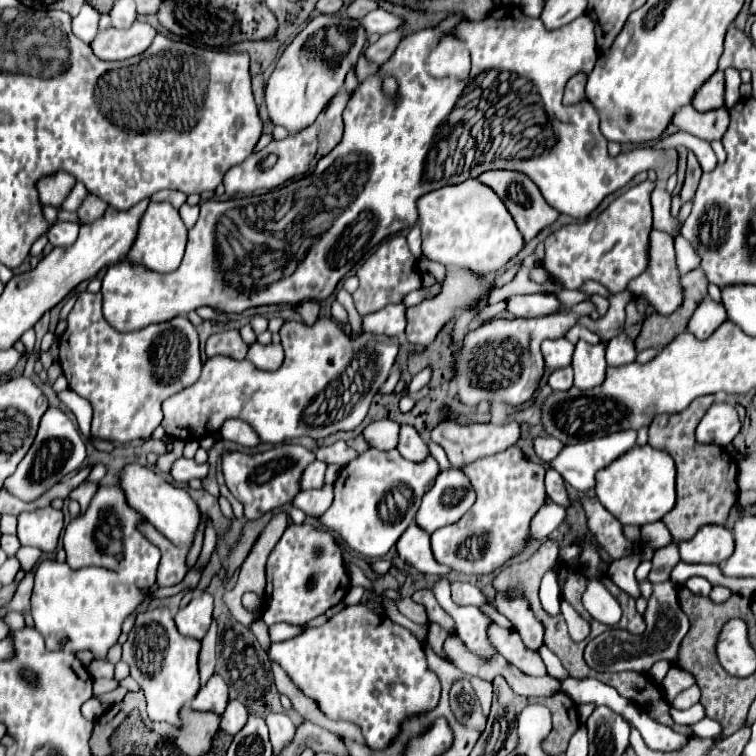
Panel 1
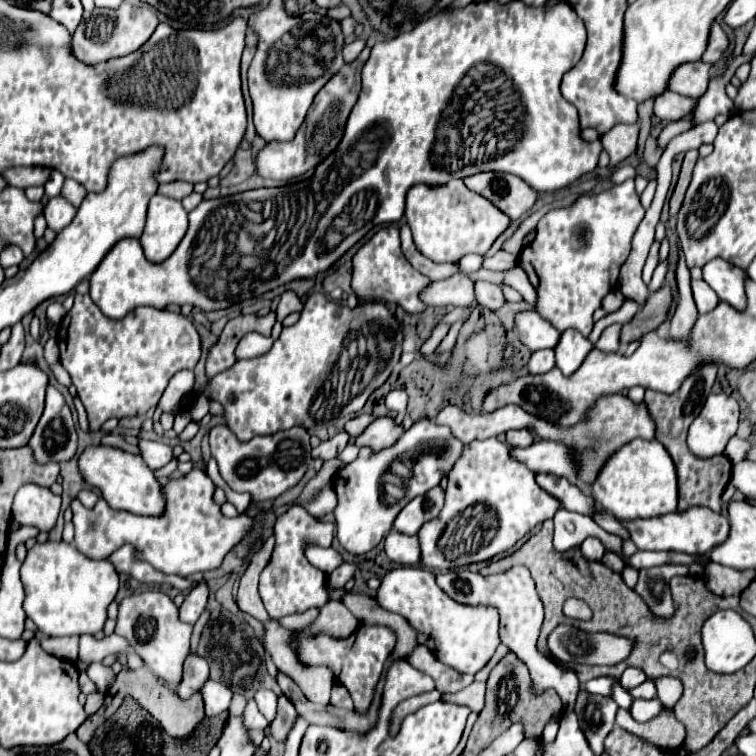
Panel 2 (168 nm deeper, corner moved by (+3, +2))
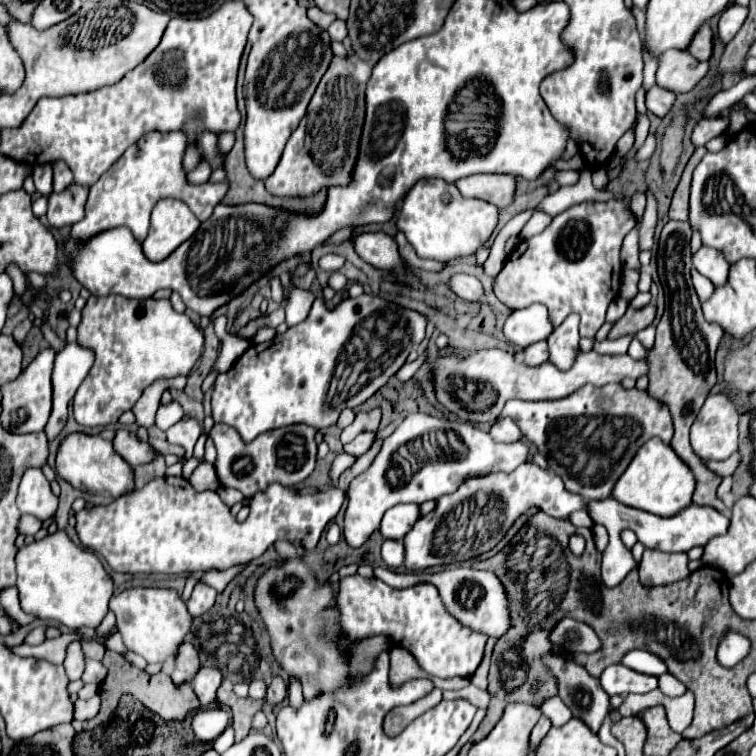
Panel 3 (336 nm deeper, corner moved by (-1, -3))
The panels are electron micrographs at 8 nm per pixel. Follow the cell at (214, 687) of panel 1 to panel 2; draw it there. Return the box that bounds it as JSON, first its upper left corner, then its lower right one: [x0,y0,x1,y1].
[176,654,208,698]

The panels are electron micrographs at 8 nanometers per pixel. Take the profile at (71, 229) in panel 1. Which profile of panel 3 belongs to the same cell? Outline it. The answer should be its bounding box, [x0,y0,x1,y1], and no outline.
[48,183,88,229]

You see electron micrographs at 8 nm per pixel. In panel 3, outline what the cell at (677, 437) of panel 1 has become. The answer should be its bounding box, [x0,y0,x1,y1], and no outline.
[648,221,724,511]

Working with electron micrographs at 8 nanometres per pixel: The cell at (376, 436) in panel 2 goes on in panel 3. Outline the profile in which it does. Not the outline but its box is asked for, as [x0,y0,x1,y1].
[344,431,376,457]

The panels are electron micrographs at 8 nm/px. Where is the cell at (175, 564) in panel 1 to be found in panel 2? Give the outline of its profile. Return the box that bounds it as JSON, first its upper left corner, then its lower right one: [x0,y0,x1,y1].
[70,468,254,576]

